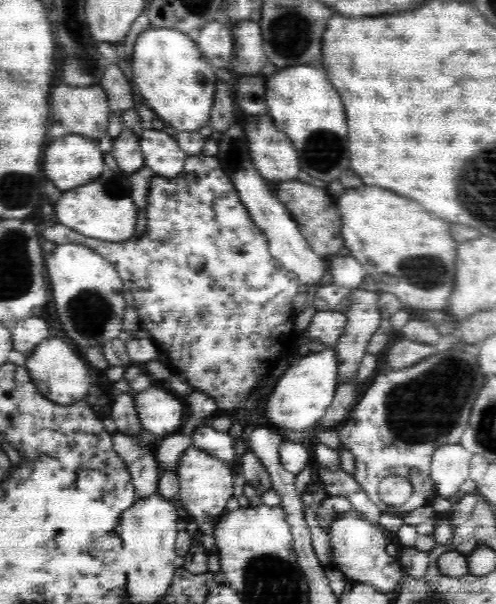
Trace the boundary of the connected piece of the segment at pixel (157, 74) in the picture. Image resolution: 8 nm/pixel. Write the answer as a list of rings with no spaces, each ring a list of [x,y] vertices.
[[[149,27],[145,29],[135,43],[131,69],[132,80],[141,91],[142,100],[151,107],[169,127],[179,131],[197,131],[205,127],[211,119],[211,107],[215,97],[215,79],[213,66],[191,41],[191,37],[175,29]]]

